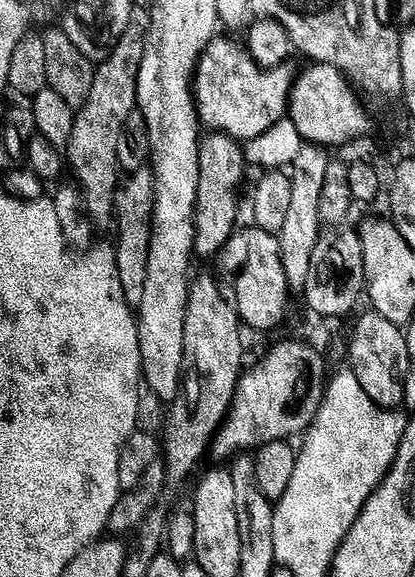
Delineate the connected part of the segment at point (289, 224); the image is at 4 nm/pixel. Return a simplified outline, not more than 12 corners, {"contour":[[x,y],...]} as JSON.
{"contour":[[303,145],[289,172],[292,206],[277,236],[291,288],[316,253],[331,156]]}

